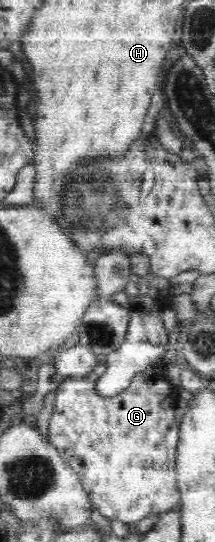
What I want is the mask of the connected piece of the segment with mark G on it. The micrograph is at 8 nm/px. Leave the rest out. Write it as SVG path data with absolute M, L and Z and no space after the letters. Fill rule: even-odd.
M154 364L139 371L129 387L117 395L103 395L98 391L98 381L106 373L103 370L99 368L98 373L93 371L86 378L64 378L58 385L48 435L51 443L78 472L99 513L111 522L137 525L141 519L169 512L180 504L175 467L179 435L178 421L174 416L176 393L165 380L163 368Z

